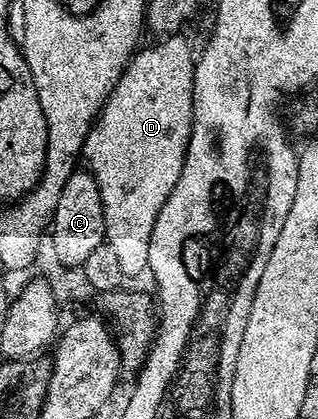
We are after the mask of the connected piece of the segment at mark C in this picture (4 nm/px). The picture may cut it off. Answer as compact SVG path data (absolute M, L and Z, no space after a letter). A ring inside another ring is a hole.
M78 168L72 176L68 176L68 184L64 184L56 200L54 221L49 227L48 235L52 240L54 261L74 267L83 267L88 256L106 242L104 204L100 196L100 188L89 169Z

